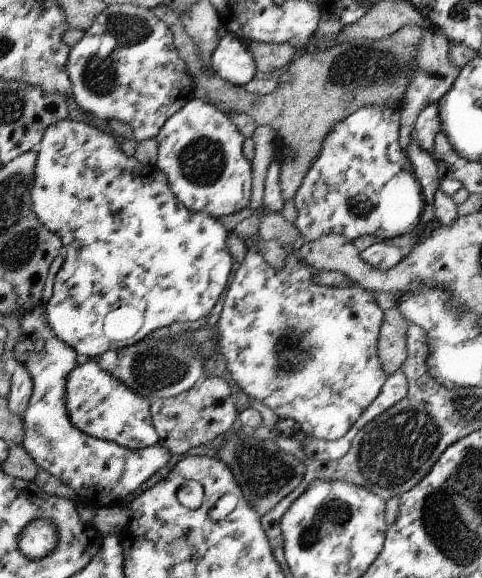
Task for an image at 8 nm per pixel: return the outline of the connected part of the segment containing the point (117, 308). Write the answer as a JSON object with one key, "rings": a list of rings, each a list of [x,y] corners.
{"rings":[[[68,118],[47,128],[46,135],[36,148],[39,153],[34,171],[34,184],[31,190],[32,210],[36,213],[50,232],[55,232],[63,241],[65,261],[56,273],[53,282],[53,293],[47,305],[47,321],[52,332],[77,352],[82,359],[98,358],[105,352],[118,350],[140,342],[151,336],[154,330],[166,328],[173,322],[192,322],[200,320],[210,313],[218,298],[222,296],[224,288],[228,286],[228,278],[232,272],[234,260],[227,249],[227,236],[230,231],[215,220],[212,215],[202,211],[187,209],[171,191],[167,176],[156,165],[145,165],[135,157],[128,157],[120,149],[120,142],[114,133],[104,133],[102,130],[89,125],[84,120]]]}

